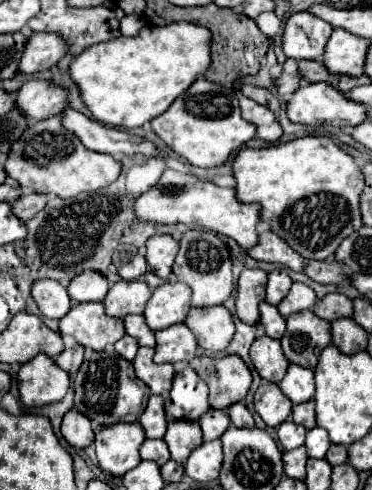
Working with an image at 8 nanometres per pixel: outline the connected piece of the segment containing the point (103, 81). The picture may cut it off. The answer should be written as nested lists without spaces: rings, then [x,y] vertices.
[[[181,21],[169,25],[145,25],[135,37],[119,37],[81,51],[69,65],[69,77],[77,83],[79,95],[91,115],[109,127],[141,127],[143,123],[161,115],[195,79],[203,77],[211,65],[209,31],[201,25]]]

